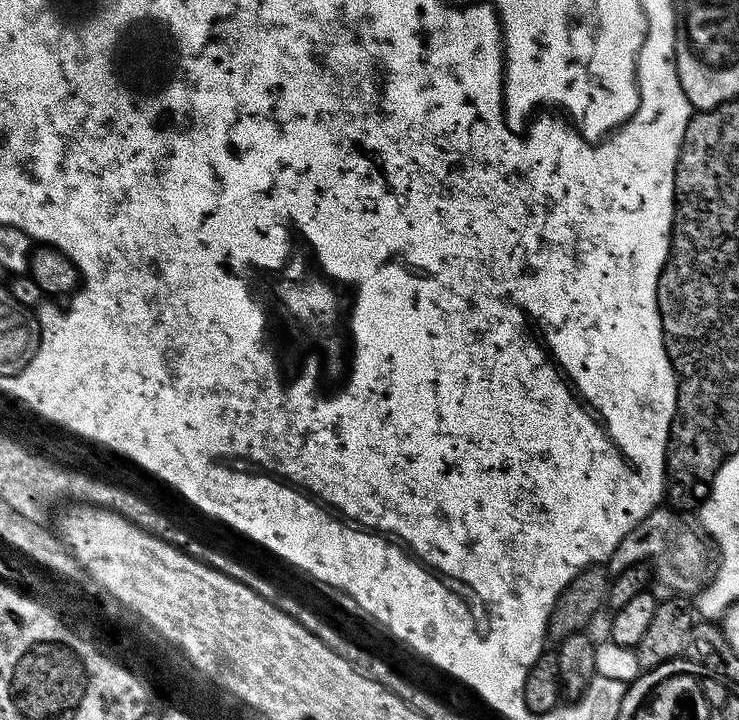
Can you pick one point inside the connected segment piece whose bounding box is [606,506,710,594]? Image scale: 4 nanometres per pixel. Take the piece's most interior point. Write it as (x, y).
(661, 540)

